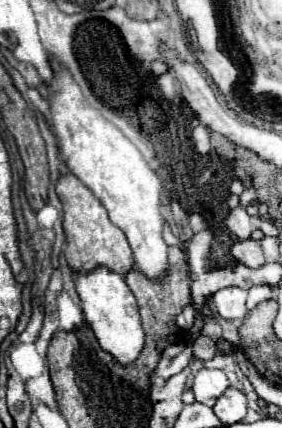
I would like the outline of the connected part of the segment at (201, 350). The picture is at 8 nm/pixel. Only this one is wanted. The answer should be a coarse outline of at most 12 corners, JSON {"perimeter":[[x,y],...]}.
{"perimeter":[[208,337],[194,341],[194,357],[210,361],[214,353],[214,341]]}

